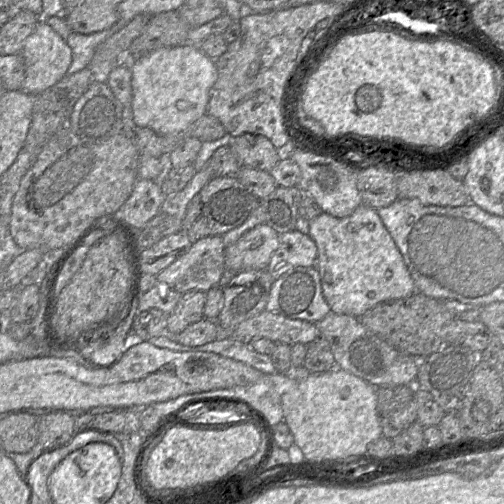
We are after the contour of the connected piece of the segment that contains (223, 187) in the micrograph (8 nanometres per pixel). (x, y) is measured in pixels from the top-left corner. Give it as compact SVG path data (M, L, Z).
M236 176L213 177L188 203L181 230L193 242L207 236L222 236L245 222L260 206L260 200L253 195Z

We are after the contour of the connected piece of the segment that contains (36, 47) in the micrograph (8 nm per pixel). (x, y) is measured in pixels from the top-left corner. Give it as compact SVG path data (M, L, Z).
M40 19L34 31L25 39L21 53L25 64L25 79L21 90L37 95L54 86L67 73L72 62L72 51L63 39L44 19Z

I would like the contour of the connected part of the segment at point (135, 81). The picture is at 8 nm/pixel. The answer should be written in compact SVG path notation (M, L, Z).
M191 43L139 56L130 62L130 69L134 122L159 134L179 133L206 114L210 89L218 78L215 61Z

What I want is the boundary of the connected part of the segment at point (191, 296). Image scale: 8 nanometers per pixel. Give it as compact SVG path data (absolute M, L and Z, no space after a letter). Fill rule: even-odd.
M189 291L182 294L174 311L168 315L166 333L176 335L203 317L206 292Z

